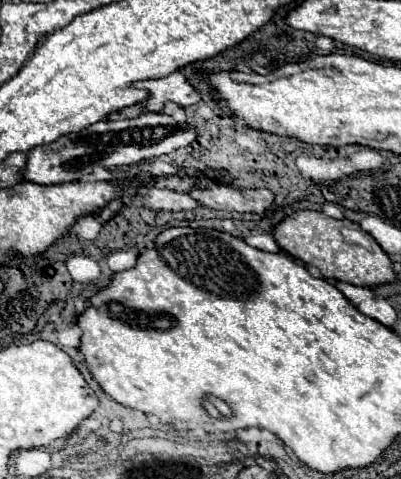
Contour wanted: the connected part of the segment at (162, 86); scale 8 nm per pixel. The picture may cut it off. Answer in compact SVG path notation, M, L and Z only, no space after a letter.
M173 72L169 76L155 78L155 80L141 80L141 82L135 82L133 88L145 88L149 96L139 104L117 110L117 114L121 114L123 118L137 118L141 114L161 112L161 106L165 106L165 102L175 102L181 108L187 108L199 102L199 94L193 90L193 86L187 84L181 72Z

